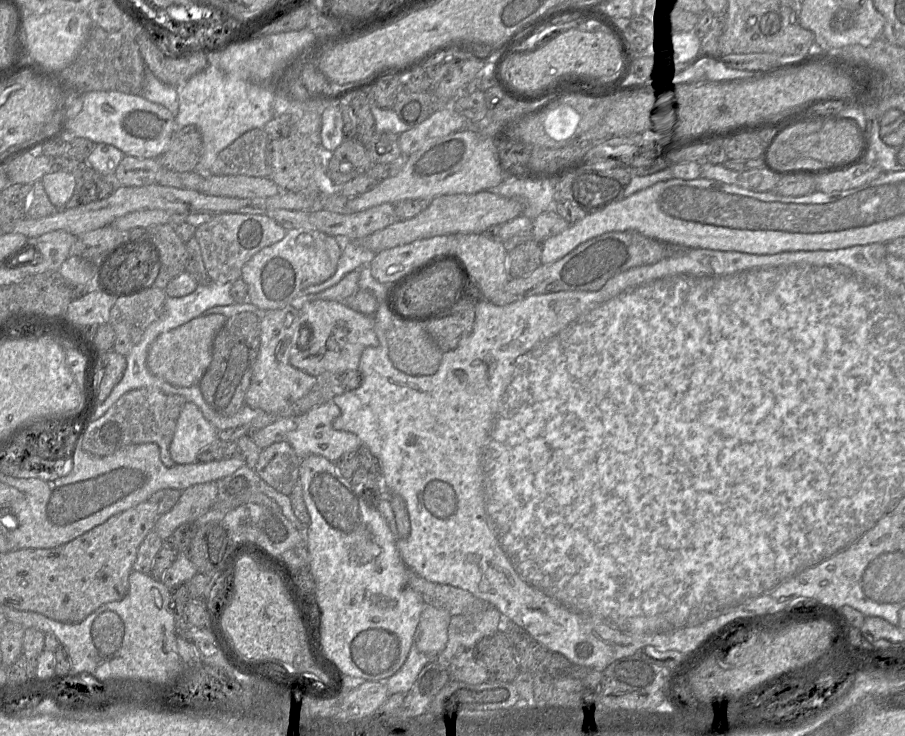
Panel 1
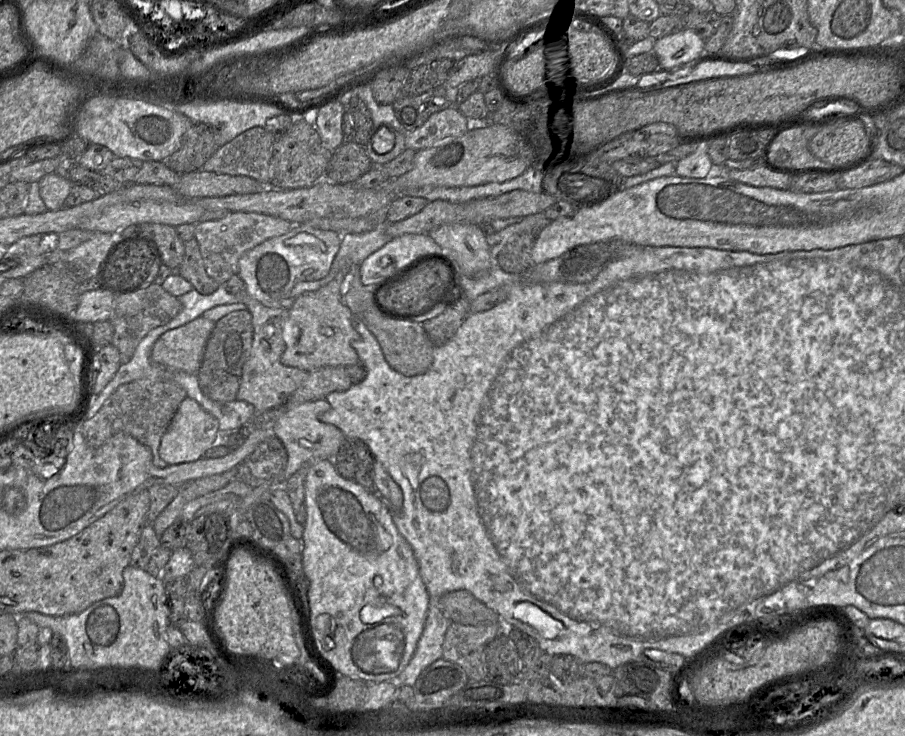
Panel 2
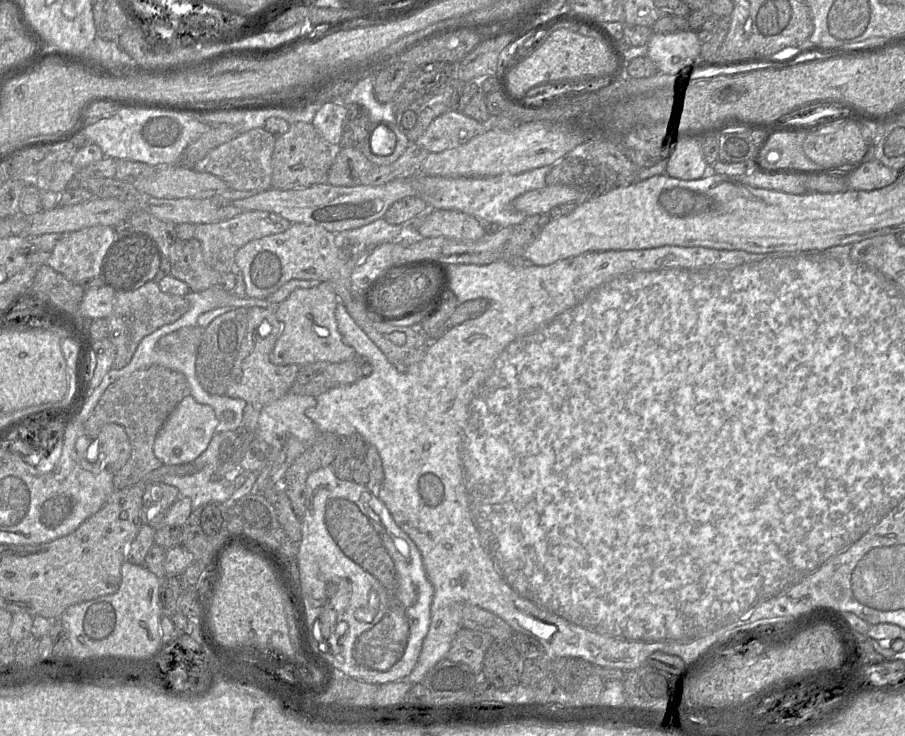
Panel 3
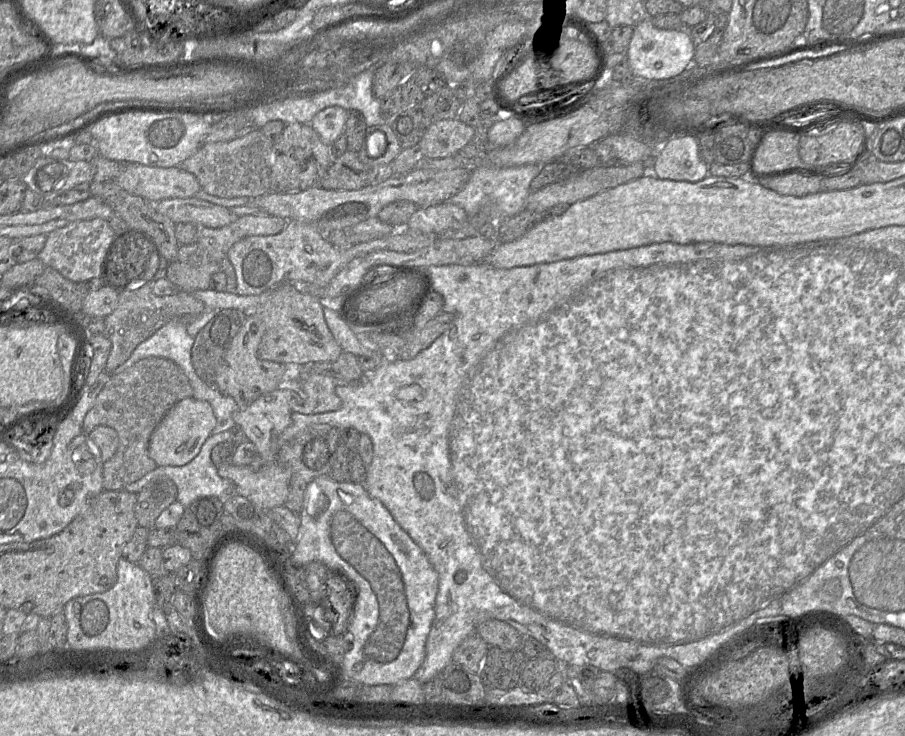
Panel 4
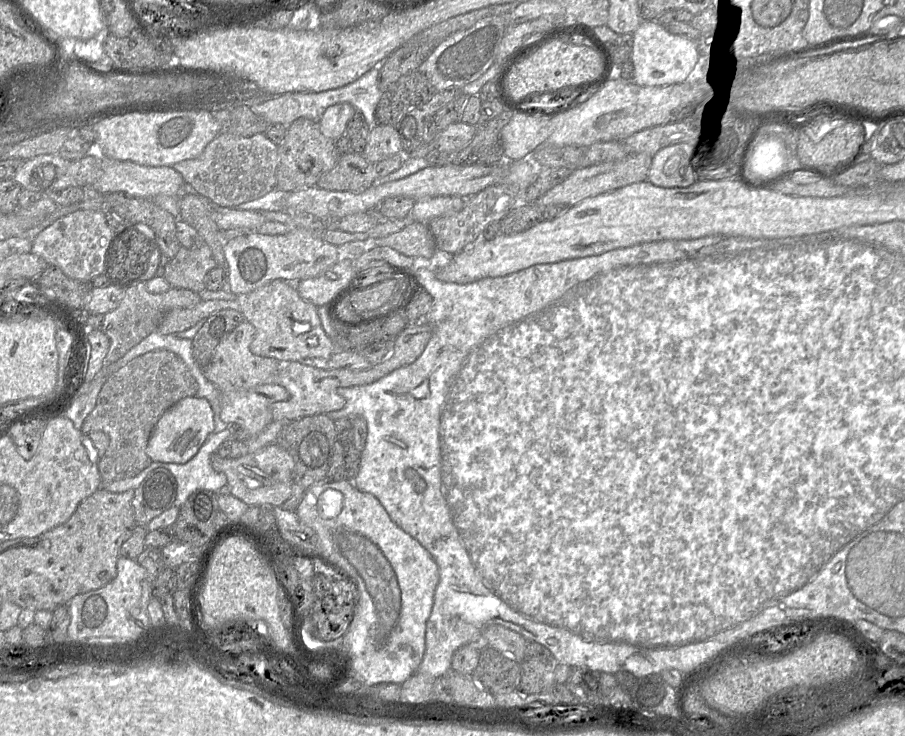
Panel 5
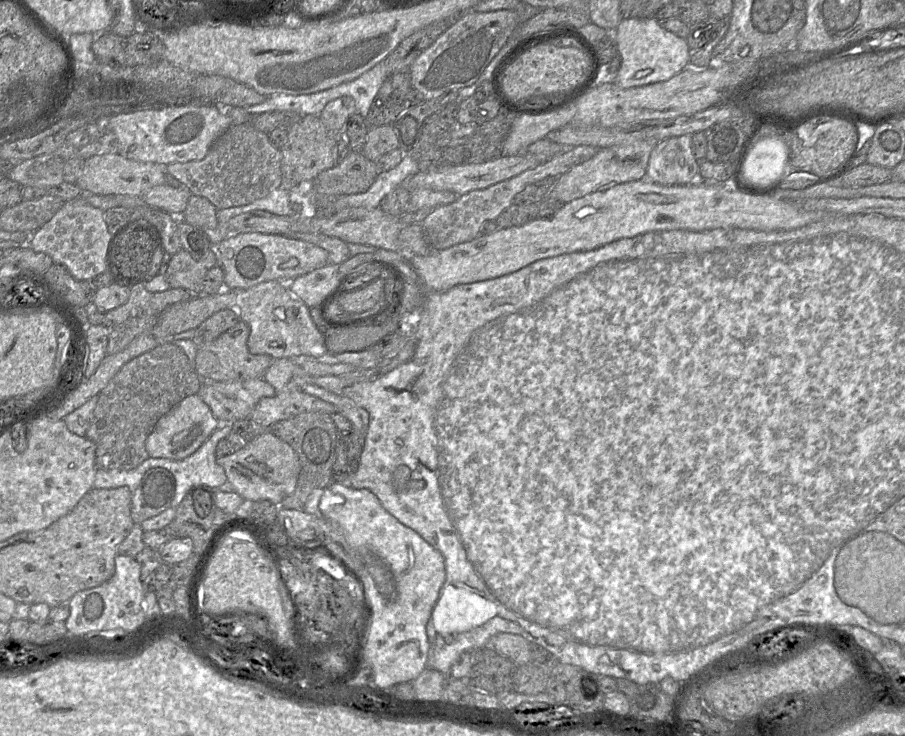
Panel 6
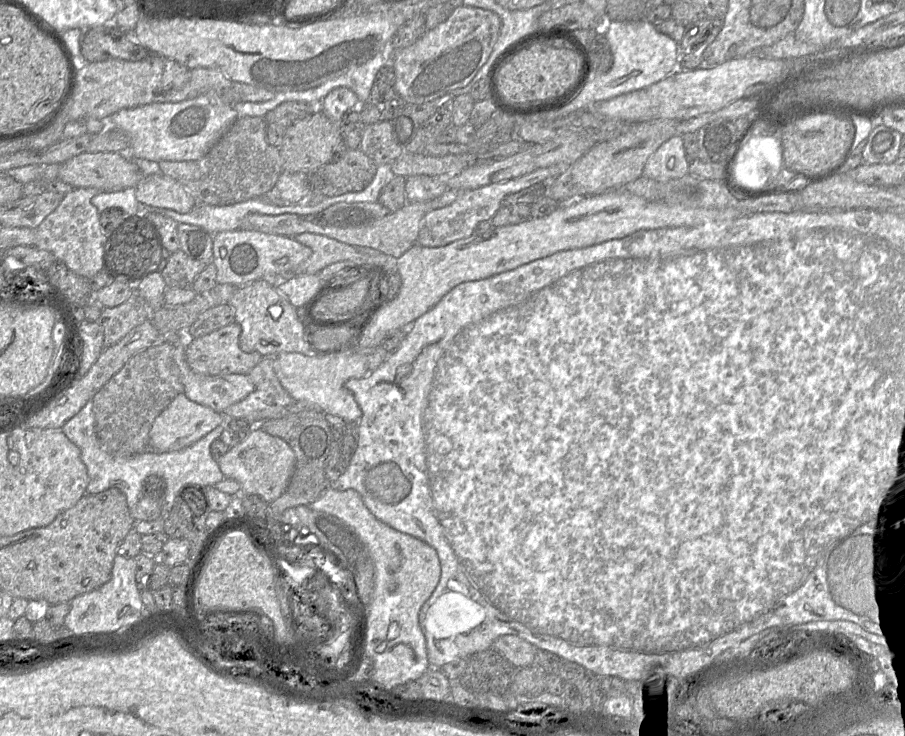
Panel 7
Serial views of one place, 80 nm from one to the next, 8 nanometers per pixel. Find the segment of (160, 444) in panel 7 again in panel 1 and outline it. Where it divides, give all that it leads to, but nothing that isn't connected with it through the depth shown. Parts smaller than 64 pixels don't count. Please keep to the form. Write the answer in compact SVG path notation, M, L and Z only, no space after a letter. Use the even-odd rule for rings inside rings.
M186 402L170 445L171 458L176 464L197 462L198 453L218 440L218 432L196 404Z

